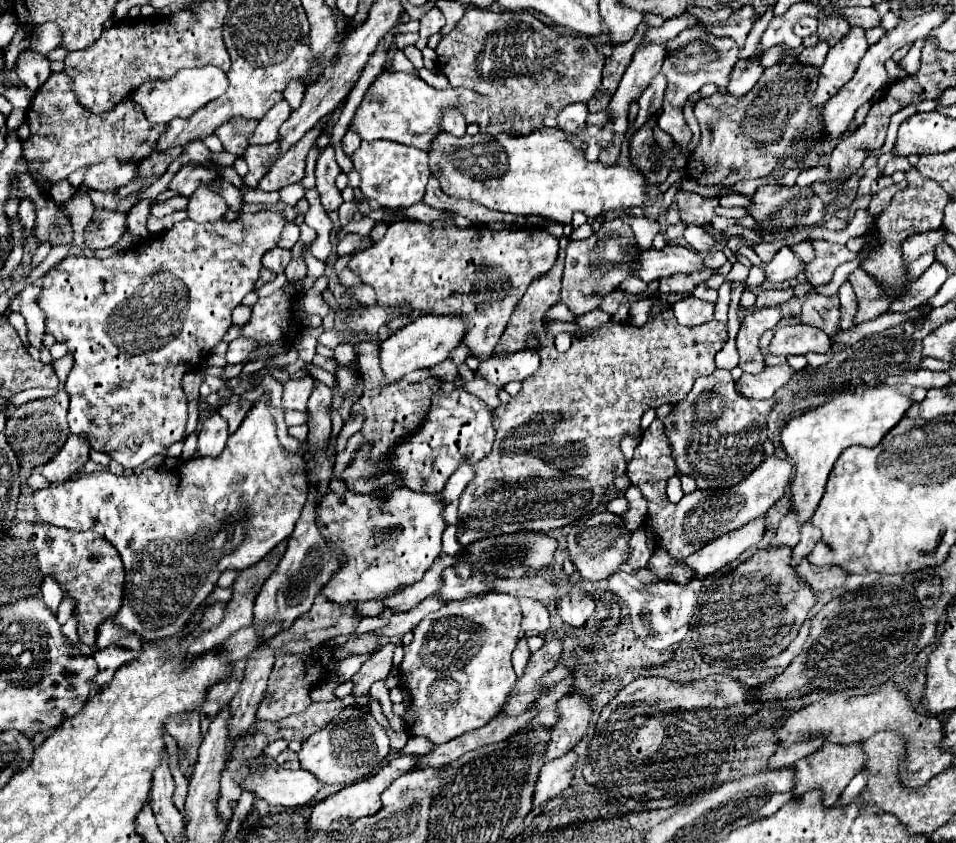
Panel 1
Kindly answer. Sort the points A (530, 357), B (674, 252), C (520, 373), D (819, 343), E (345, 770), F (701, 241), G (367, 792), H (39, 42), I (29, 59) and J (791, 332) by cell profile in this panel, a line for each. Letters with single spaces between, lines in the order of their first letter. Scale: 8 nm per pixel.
A C
B
D J
E
F
G
H
I

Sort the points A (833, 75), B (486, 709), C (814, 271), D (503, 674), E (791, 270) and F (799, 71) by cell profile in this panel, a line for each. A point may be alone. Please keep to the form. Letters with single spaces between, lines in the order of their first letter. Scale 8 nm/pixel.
A
B D
C
E
F

